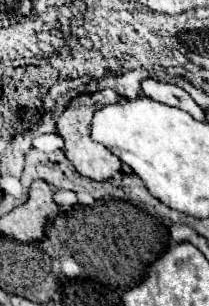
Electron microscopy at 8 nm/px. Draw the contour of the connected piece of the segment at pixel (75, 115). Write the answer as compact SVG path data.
M102 89L96 93L84 93L74 97L68 107L62 111L62 115L56 121L56 131L58 135L64 139L64 155L68 157L68 161L74 165L74 169L94 181L104 181L110 179L114 173L120 173L122 169L122 161L112 155L104 145L98 145L90 139L90 119L92 119L92 111L96 111L96 107L104 107L108 103L114 103L118 99L118 95L112 89Z

